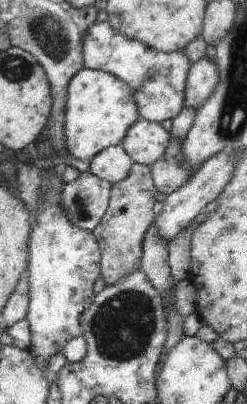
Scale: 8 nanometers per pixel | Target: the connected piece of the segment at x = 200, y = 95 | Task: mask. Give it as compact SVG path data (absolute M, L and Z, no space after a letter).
M205 56L203 60L192 64L188 76L185 106L199 109L205 100L209 100L219 84L219 66L216 60Z

